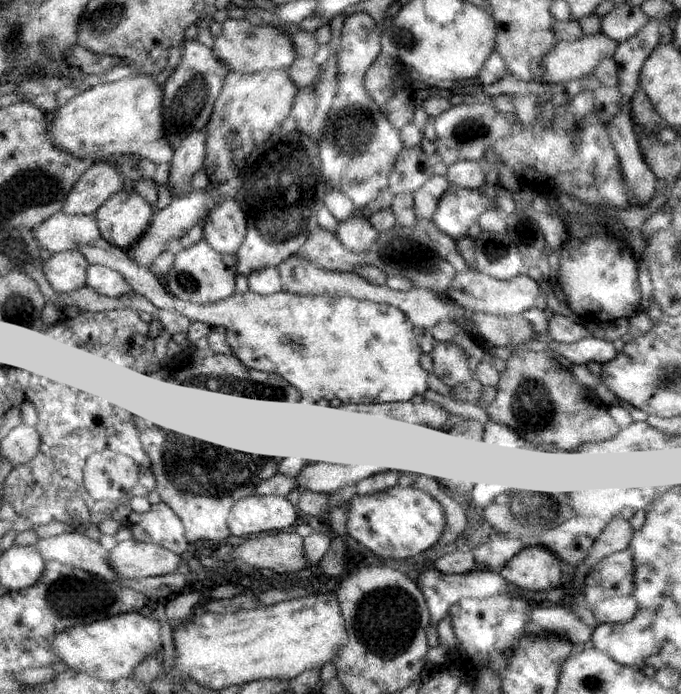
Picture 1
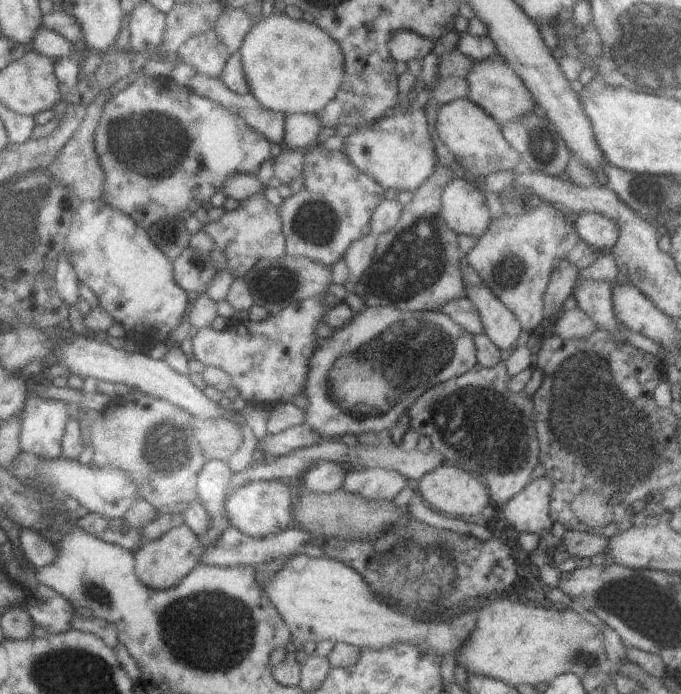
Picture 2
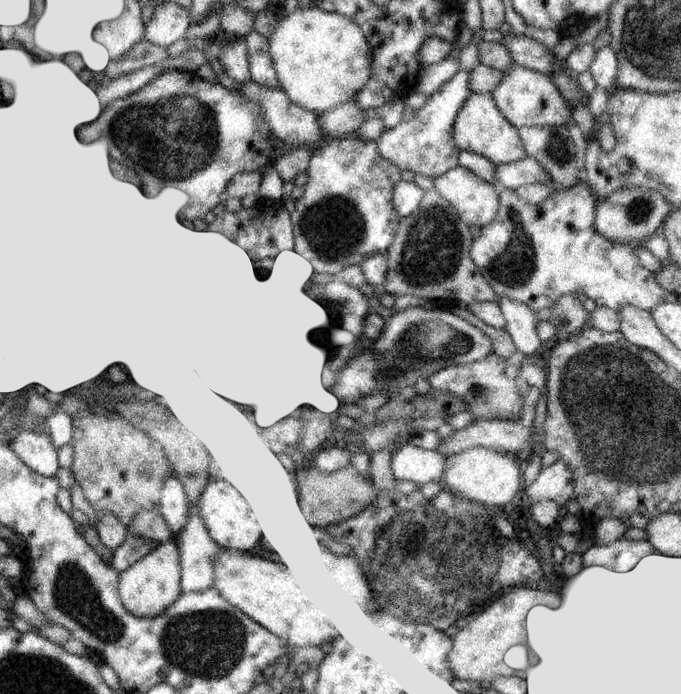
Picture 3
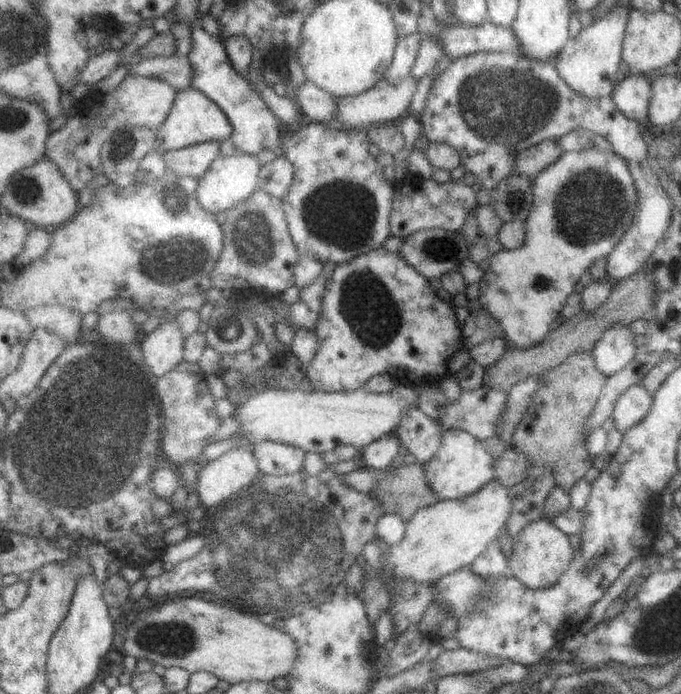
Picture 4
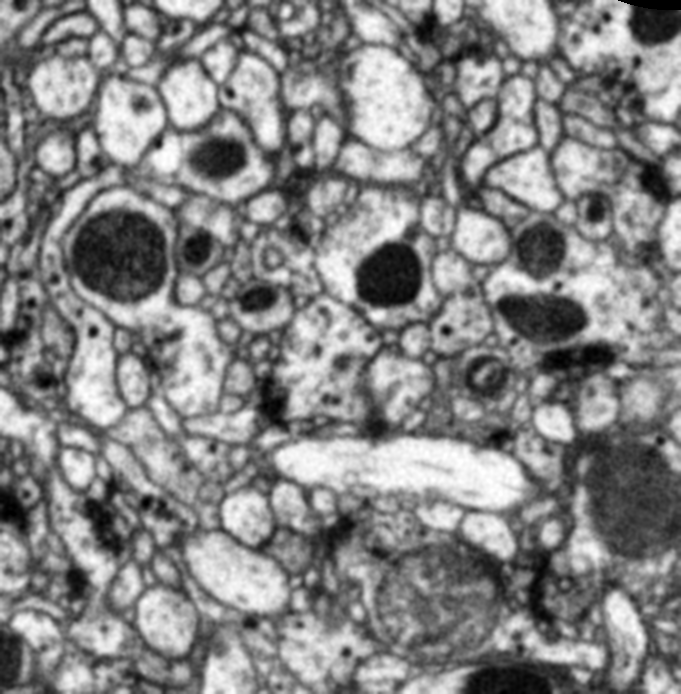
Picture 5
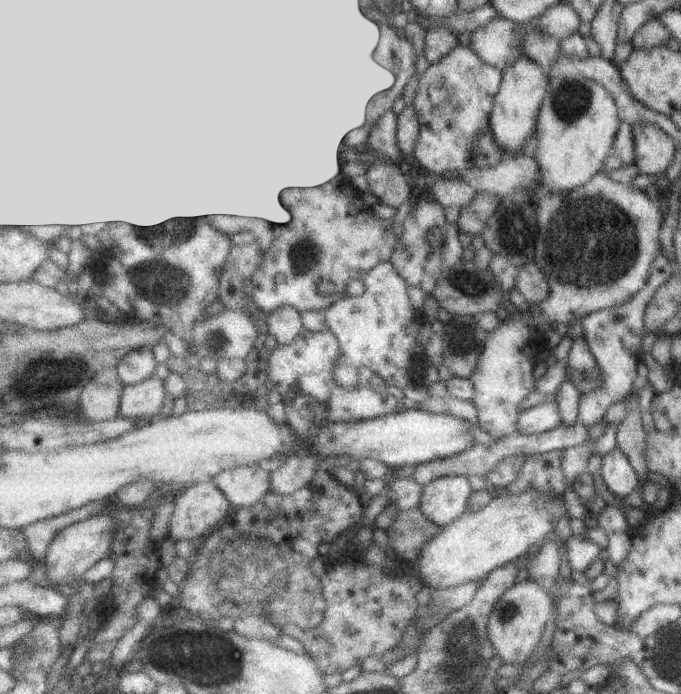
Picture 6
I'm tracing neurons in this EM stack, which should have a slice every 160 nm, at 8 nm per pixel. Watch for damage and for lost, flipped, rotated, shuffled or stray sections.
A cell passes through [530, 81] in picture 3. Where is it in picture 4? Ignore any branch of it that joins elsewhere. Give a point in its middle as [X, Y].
[143, 101]

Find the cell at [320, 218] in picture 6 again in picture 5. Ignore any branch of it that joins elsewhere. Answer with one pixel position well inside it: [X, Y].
[378, 258]

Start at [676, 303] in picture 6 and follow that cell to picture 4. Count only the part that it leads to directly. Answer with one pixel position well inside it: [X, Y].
[629, 299]

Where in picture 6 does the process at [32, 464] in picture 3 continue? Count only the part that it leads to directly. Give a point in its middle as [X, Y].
[615, 471]

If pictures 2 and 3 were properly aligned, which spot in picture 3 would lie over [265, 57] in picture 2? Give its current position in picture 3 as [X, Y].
[276, 47]

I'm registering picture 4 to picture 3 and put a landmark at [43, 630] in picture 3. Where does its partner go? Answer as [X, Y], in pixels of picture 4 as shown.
[645, 575]

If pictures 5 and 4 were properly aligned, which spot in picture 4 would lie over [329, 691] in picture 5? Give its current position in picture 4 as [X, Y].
[379, 639]

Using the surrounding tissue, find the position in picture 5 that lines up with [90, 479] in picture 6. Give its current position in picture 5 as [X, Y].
[604, 520]

